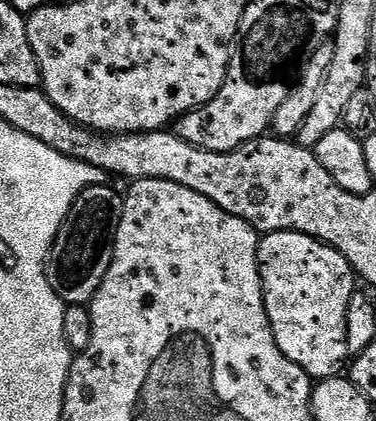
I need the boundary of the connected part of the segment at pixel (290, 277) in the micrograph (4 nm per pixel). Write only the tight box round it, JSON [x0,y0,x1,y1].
[258,232,356,381]

